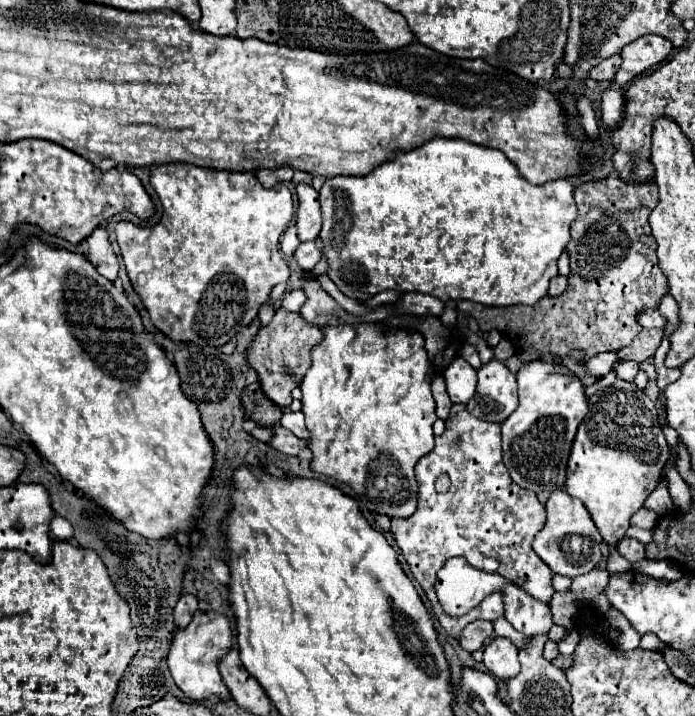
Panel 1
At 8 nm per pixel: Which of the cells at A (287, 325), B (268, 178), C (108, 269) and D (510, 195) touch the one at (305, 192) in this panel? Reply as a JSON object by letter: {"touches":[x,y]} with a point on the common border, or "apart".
{"A":"apart","B":"apart","C":"apart","D":{"touches":[321,213]}}

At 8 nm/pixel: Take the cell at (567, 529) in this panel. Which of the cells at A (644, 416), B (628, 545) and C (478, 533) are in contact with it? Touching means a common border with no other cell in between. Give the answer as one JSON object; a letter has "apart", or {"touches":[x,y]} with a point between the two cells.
{"A":{"touches":[587,511]},"B":"apart","C":{"touches":[533,540]}}

